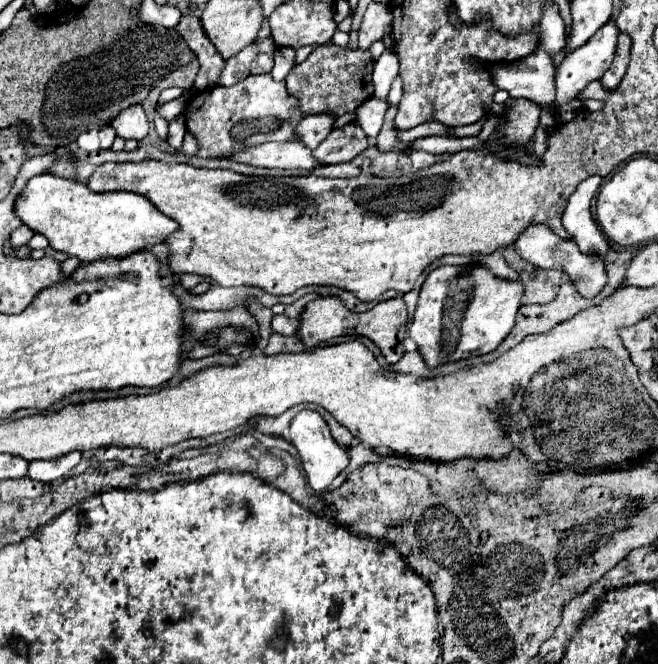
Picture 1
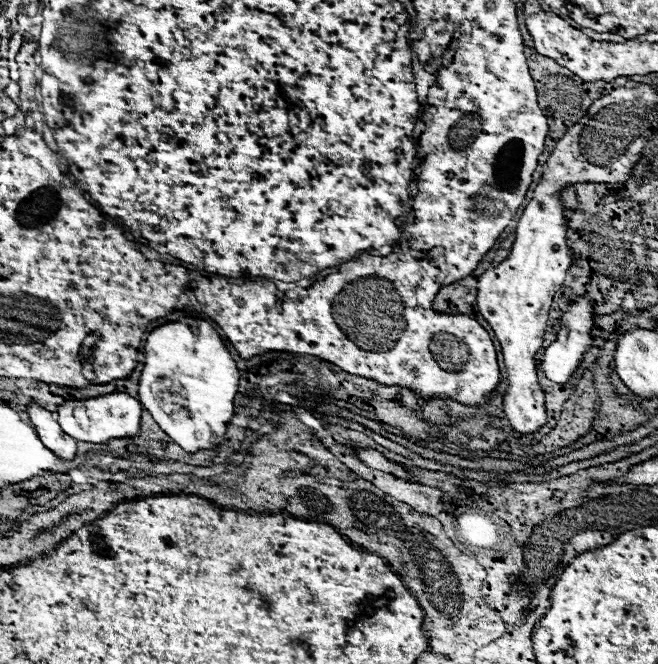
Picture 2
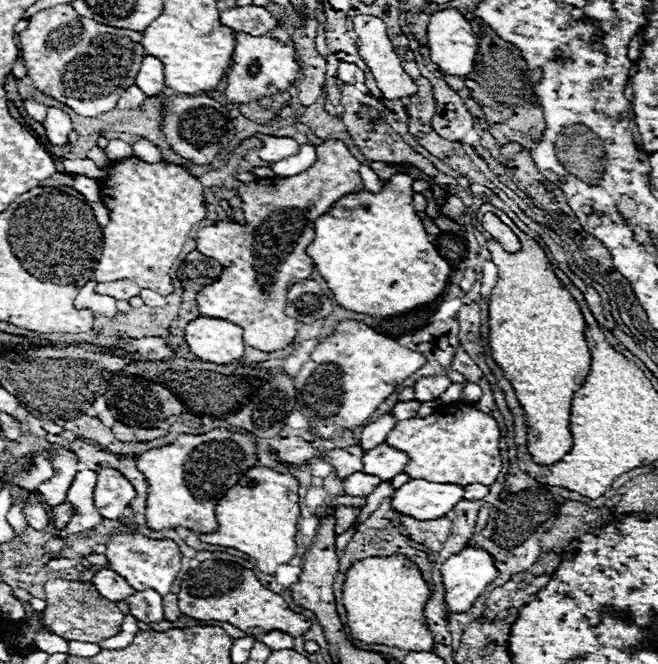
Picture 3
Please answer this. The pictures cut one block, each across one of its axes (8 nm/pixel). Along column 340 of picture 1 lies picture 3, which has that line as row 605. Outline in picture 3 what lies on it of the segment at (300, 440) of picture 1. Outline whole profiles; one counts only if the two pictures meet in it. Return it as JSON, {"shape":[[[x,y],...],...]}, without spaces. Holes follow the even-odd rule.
{"shape":[[[468,544],[466,548],[462,548],[458,554],[450,556],[442,568],[442,582],[444,582],[444,588],[446,588],[446,594],[444,594],[444,602],[446,602],[446,608],[448,608],[448,614],[452,612],[466,612],[472,608],[474,600],[486,590],[486,586],[490,582],[494,582],[498,578],[498,568],[494,564],[494,558],[484,550],[484,548],[478,548],[474,544]]]}

